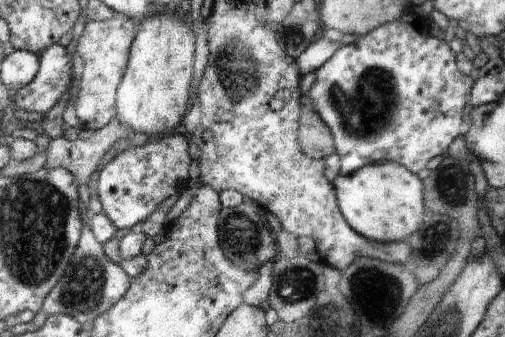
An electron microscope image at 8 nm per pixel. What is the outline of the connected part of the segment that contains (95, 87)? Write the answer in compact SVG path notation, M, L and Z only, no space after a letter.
M129 17L113 18L108 21L87 21L78 42L77 53L83 60L83 75L79 82L79 92L75 110L79 122L88 131L103 128L117 116L117 92L126 68L129 66L130 46L139 29L139 24Z

